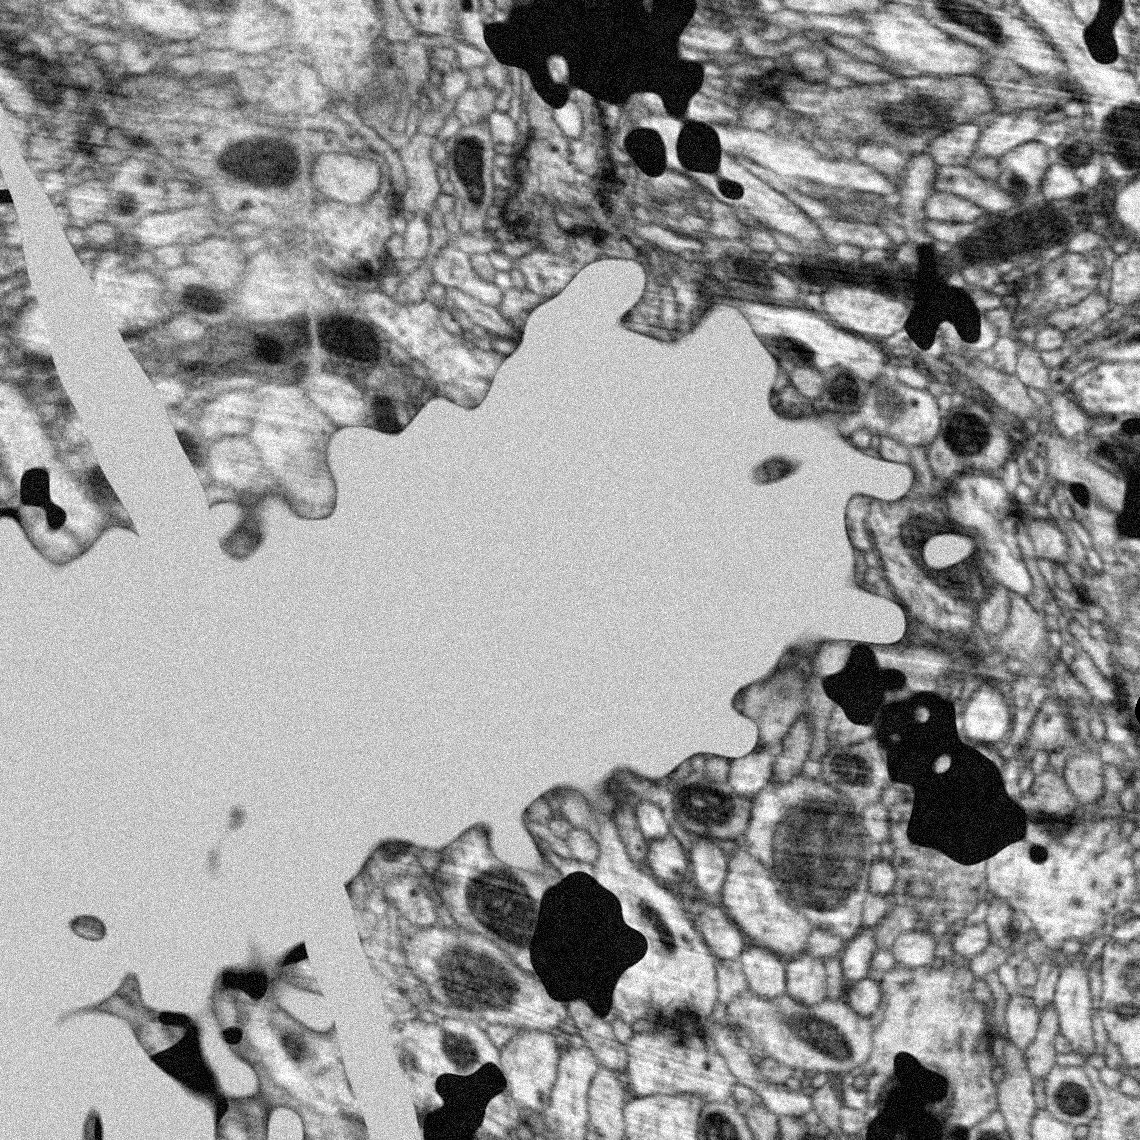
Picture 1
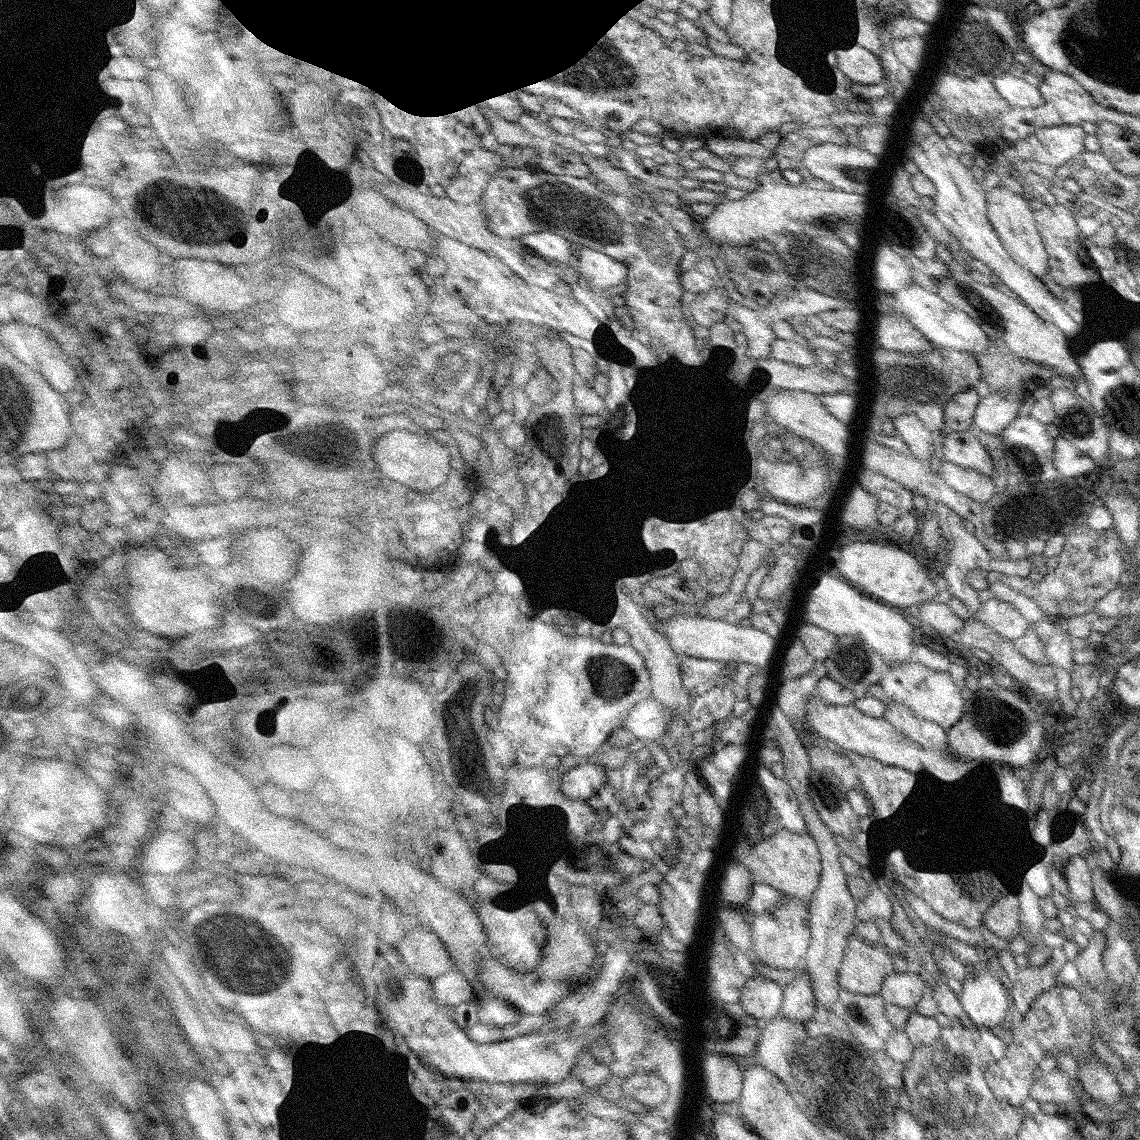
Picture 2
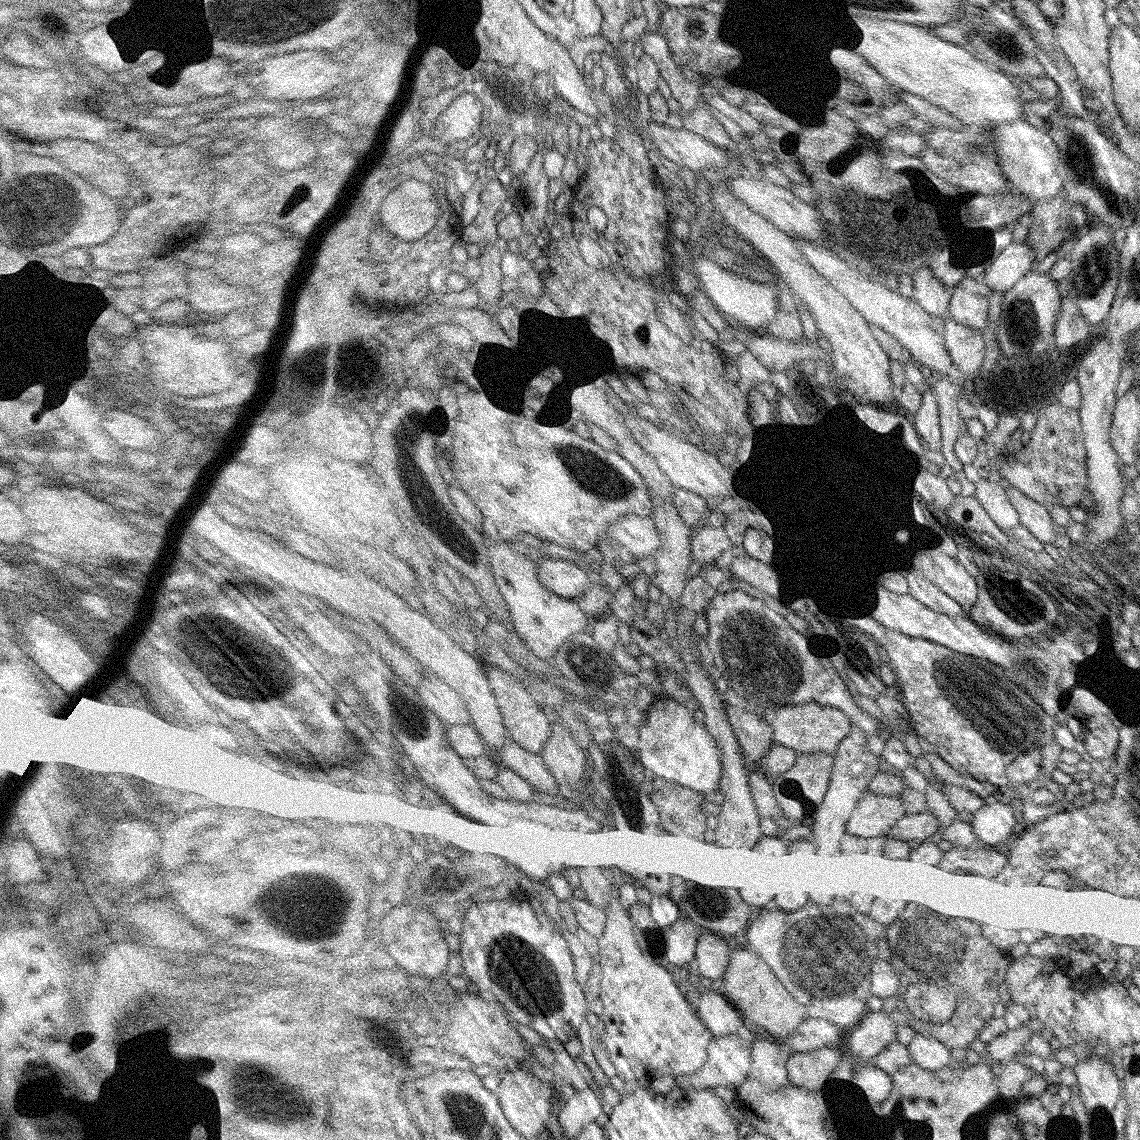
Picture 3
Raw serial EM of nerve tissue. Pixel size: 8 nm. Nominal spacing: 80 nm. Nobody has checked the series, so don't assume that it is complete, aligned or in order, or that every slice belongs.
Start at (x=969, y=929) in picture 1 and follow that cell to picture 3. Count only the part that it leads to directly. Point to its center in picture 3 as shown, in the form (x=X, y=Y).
(x=1009, y=1045)

